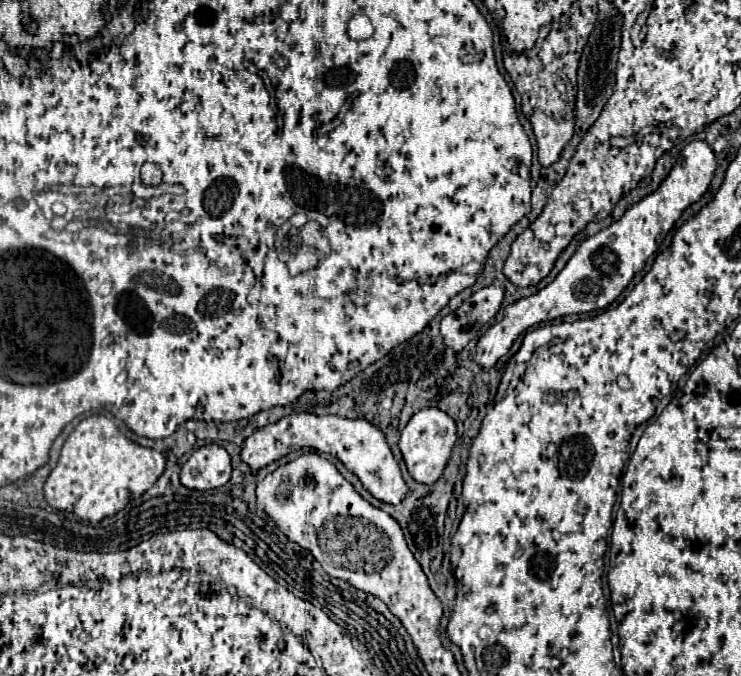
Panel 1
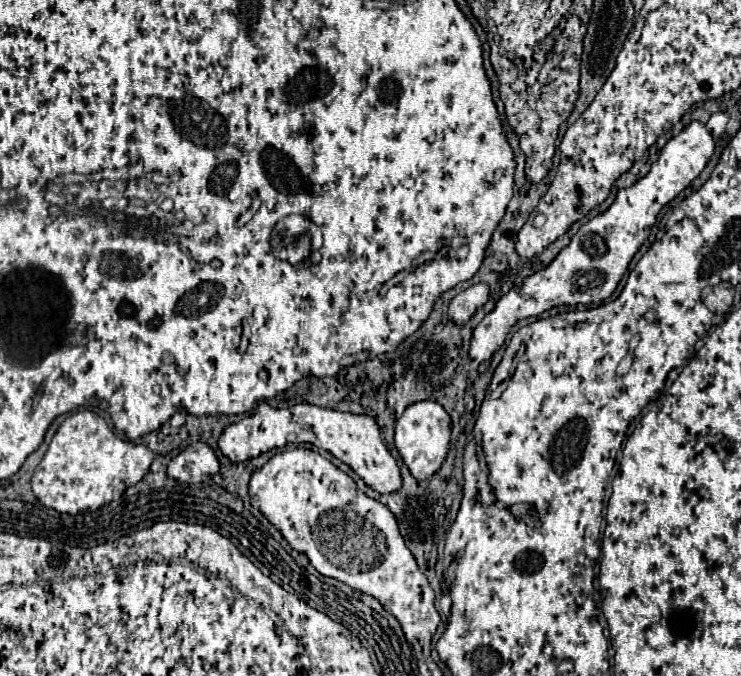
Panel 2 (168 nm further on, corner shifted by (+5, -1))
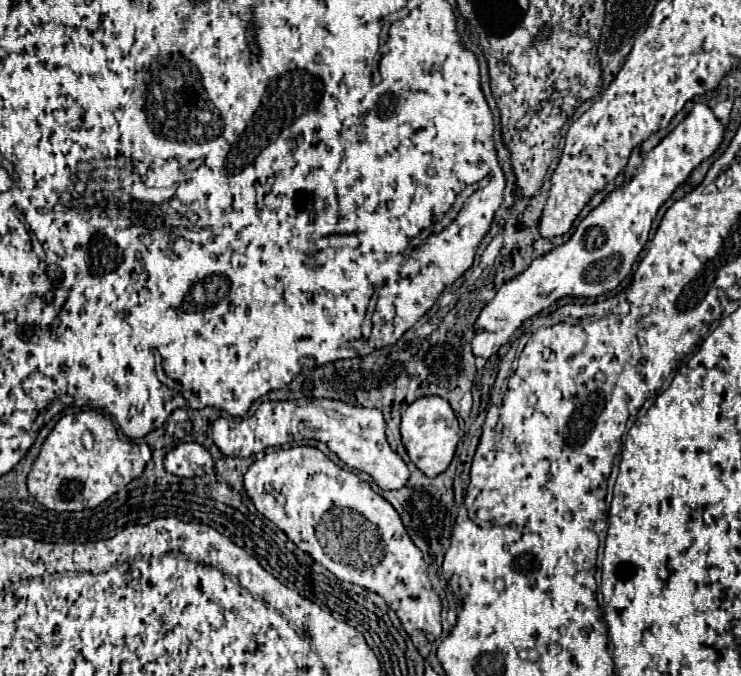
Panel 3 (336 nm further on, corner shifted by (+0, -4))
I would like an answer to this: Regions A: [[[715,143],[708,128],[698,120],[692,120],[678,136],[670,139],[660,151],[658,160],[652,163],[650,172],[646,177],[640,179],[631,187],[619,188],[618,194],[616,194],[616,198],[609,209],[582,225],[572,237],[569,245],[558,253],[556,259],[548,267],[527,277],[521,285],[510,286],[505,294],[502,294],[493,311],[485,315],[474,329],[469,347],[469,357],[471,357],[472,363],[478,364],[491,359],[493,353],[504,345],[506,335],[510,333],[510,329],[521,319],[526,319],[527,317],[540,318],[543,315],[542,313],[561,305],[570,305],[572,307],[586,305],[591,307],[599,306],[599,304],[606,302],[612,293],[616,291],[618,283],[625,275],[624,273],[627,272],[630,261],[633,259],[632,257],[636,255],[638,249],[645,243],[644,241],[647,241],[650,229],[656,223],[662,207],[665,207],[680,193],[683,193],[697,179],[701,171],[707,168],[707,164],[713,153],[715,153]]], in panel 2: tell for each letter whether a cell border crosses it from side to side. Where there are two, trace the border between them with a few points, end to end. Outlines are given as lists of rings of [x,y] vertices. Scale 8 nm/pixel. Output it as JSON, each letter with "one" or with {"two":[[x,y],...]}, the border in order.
{"A":"one"}

